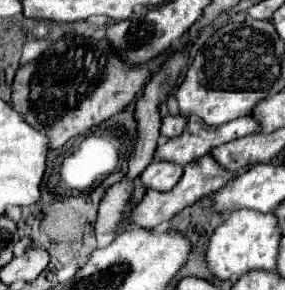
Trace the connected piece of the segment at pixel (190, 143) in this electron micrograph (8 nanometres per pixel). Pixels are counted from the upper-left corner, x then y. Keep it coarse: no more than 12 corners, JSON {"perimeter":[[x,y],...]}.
{"perimeter":[[252,116],[184,132],[160,142],[154,158],[186,166],[216,146],[258,132]]}

